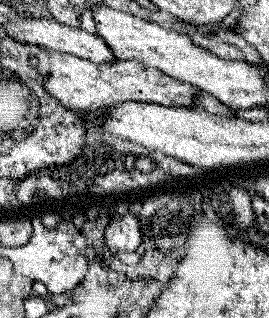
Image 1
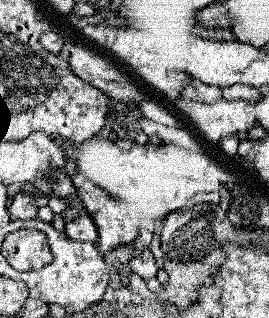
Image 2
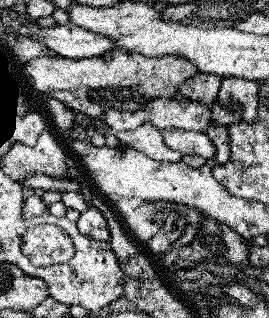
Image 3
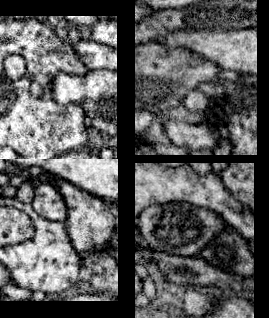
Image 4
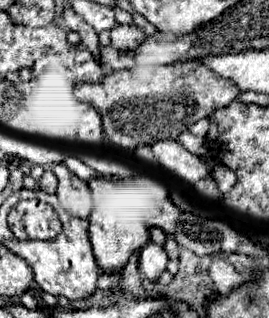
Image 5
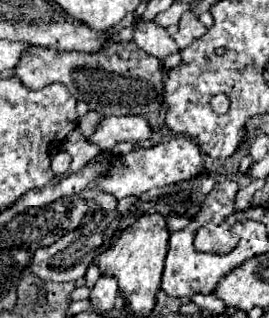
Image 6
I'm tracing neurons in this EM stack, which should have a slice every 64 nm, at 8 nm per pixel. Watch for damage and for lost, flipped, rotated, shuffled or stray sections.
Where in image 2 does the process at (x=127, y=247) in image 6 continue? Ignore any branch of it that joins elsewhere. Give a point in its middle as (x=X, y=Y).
(x=118, y=222)

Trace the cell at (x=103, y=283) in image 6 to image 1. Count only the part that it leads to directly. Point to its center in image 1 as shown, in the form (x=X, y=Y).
(x=124, y=232)

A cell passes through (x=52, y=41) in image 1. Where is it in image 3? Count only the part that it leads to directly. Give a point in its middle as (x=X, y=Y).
(x=67, y=40)

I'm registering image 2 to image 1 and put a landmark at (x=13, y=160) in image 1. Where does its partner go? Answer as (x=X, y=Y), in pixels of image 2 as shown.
(x=25, y=127)

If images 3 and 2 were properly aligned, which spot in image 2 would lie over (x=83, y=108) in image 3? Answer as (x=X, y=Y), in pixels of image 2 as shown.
(x=129, y=100)

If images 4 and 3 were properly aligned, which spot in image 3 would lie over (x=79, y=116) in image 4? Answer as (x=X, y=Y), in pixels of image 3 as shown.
(x=69, y=102)

